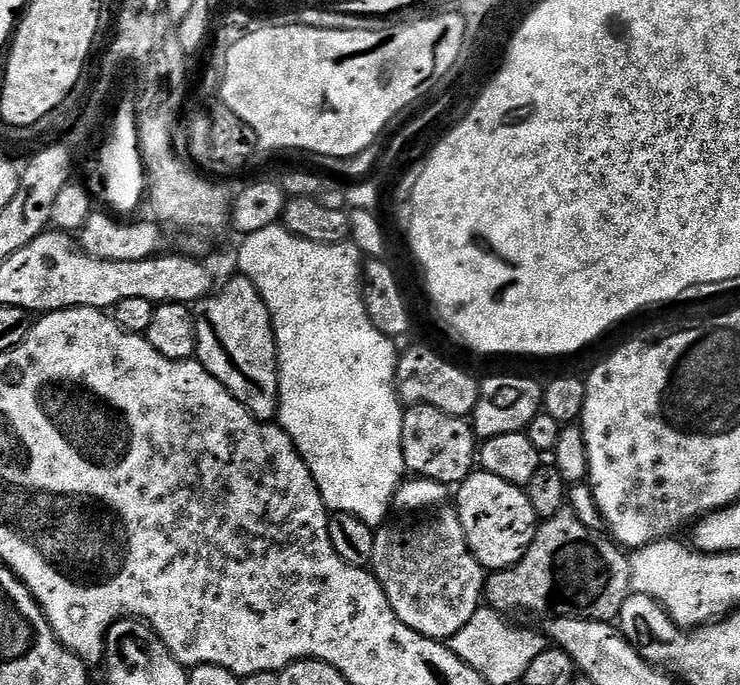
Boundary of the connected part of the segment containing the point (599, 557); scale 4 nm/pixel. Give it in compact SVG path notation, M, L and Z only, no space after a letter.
M561 510L539 525L526 554L513 568L493 571L485 579L483 599L487 607L501 614L529 612L543 618L582 618L583 620L615 621L630 595L628 556L607 535L591 532L571 510Z

